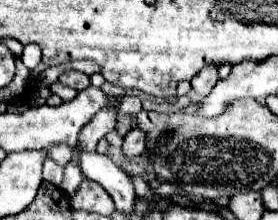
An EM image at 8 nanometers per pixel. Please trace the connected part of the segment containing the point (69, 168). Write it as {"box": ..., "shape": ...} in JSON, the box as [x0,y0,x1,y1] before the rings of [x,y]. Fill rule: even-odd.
{"box":[60,161,82,195],"shape":[[[70,161],[70,163],[64,167],[64,181],[62,181],[60,189],[62,189],[66,195],[72,195],[74,189],[80,185],[80,181],[82,181],[80,165],[76,165],[74,161]]]}

